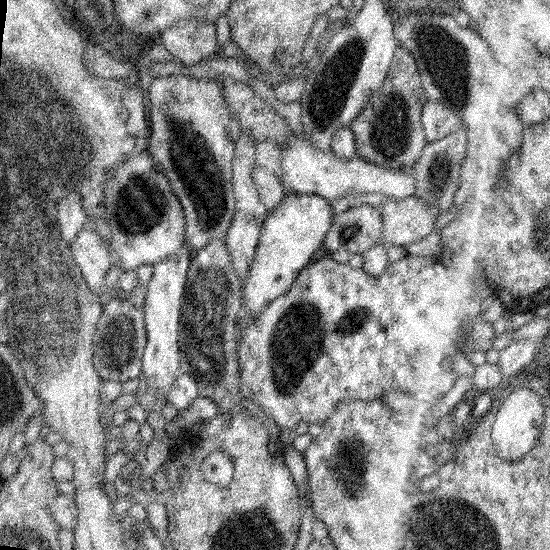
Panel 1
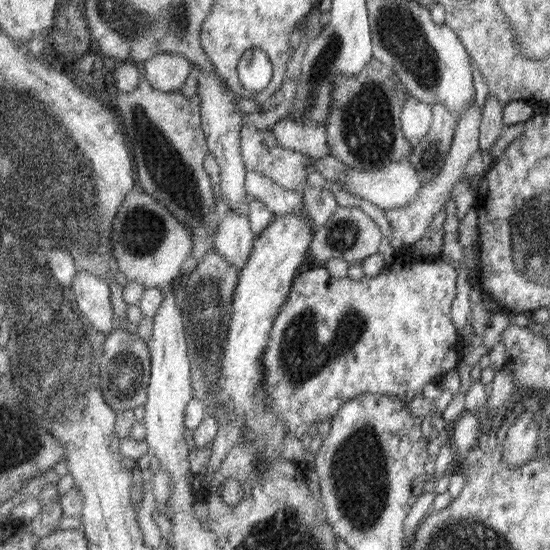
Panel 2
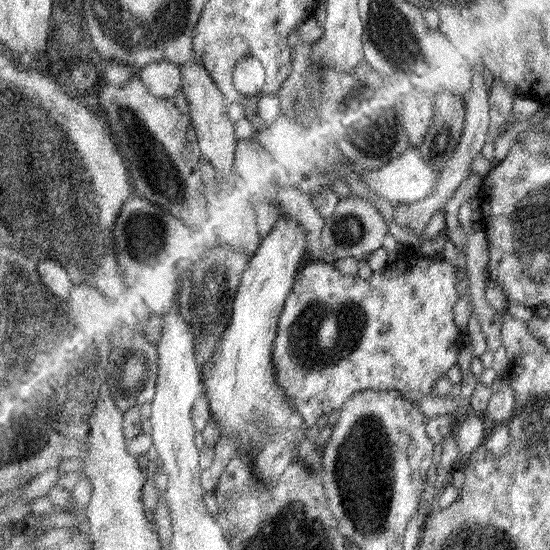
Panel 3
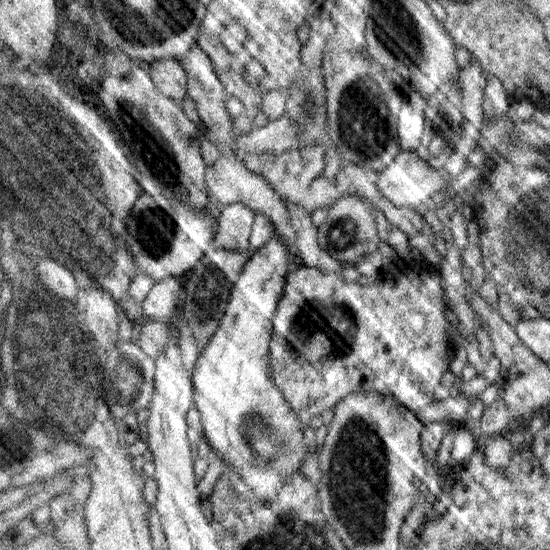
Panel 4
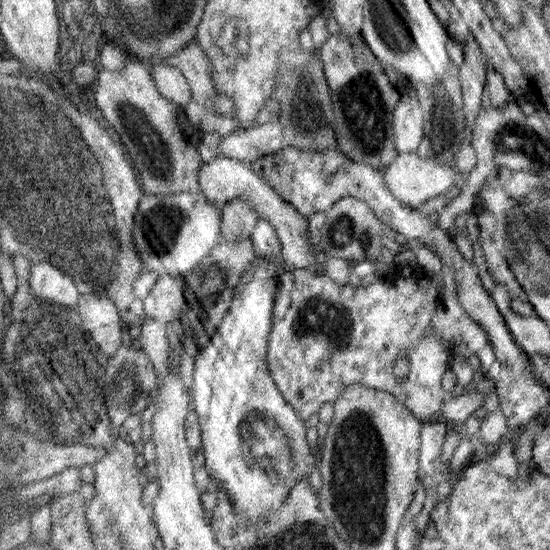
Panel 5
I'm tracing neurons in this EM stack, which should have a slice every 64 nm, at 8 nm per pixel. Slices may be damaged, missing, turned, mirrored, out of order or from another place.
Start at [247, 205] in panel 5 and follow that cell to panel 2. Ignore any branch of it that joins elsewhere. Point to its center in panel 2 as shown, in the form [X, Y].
[235, 239]

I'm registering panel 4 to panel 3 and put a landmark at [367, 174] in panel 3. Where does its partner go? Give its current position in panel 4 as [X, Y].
[361, 179]

